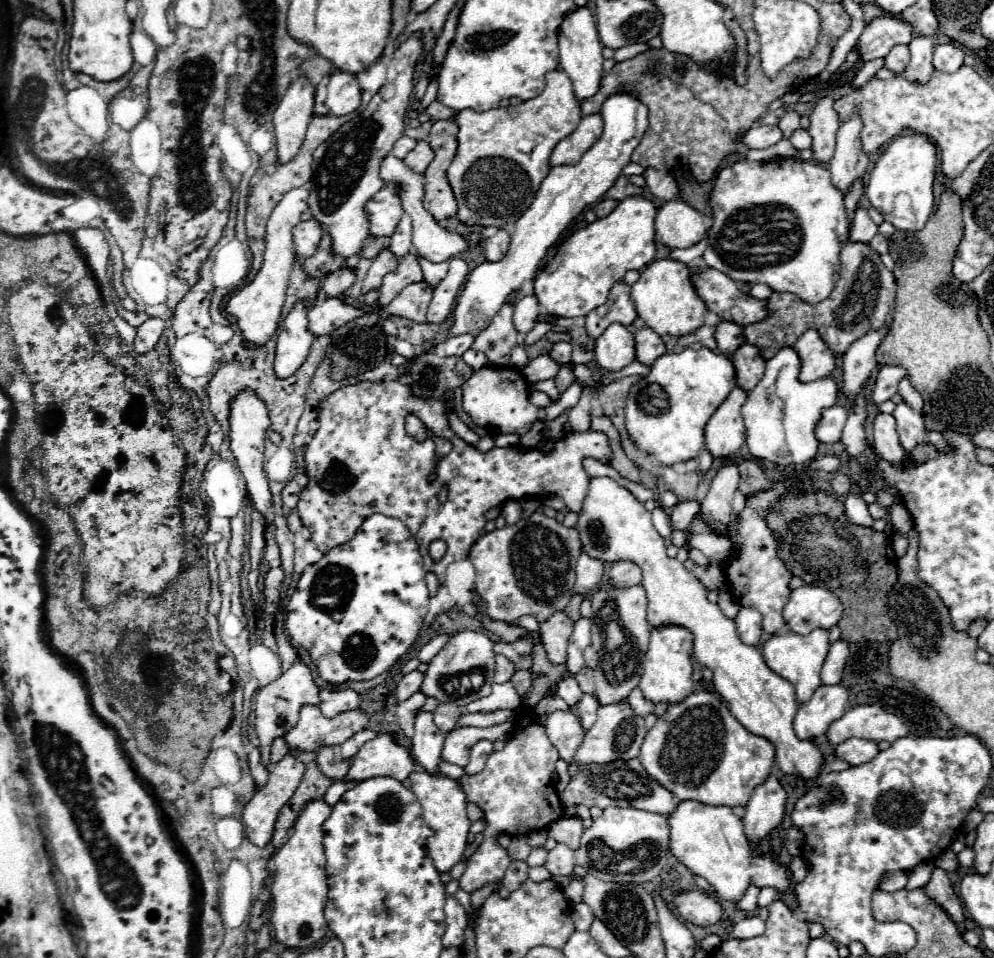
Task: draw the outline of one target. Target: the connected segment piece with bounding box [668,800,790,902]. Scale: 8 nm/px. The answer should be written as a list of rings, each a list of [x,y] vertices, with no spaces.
[[[686,800],[672,816],[670,824],[670,850],[692,874],[706,878],[718,898],[738,902],[750,886],[774,888],[780,894],[790,892],[790,872],[772,852],[752,854],[754,846],[744,838],[744,824],[728,806],[706,806],[702,802]]]

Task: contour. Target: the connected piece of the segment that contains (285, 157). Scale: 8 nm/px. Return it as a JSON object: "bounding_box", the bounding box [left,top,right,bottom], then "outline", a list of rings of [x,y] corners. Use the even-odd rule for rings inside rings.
{"bounding_box":[274,74,314,162],"outline":[[[302,74],[292,82],[274,110],[280,162],[292,160],[304,142],[308,122],[314,114],[314,92],[314,84],[306,74]]]}

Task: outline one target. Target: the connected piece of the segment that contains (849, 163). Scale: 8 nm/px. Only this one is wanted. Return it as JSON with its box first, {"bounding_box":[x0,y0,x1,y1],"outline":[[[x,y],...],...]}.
{"bounding_box":[830,118,868,194],"outline":[[[850,118],[840,124],[836,136],[836,152],[830,160],[832,183],[843,194],[856,178],[863,177],[868,170],[868,156],[860,150],[860,118]]]}

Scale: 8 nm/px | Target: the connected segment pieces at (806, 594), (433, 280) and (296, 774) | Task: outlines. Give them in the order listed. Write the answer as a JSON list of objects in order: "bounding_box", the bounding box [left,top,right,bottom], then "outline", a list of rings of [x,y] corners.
[{"bounding_box":[784,586,844,634],"outline":[[[802,586],[792,590],[784,608],[784,620],[796,634],[810,634],[814,628],[832,628],[840,622],[844,606],[836,594],[820,586]]]},{"bounding_box":[418,256,448,290],"outline":[[[418,256],[420,264],[422,264],[422,270],[424,270],[424,282],[428,284],[430,290],[434,290],[438,284],[440,284],[440,278],[444,278],[444,274],[448,274],[448,264],[446,262],[428,262],[426,258]]]},{"bounding_box":[242,754,306,846],"outline":[[[288,754],[284,756],[276,766],[270,768],[270,778],[268,778],[268,784],[258,792],[254,794],[254,798],[246,804],[244,812],[242,812],[242,822],[244,822],[244,834],[246,838],[256,844],[256,846],[266,846],[270,840],[272,840],[272,834],[274,834],[274,824],[276,824],[276,818],[278,818],[278,812],[282,810],[282,806],[292,798],[294,790],[298,788],[302,776],[306,772],[306,766],[302,760],[298,760],[294,754]]]}]

